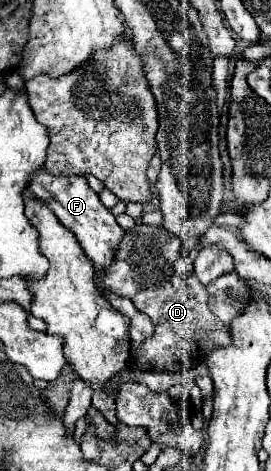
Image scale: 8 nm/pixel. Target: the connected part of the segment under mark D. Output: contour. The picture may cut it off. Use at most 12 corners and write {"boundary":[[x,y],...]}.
{"boundary":[[163,227],[127,231],[103,287],[153,319],[143,371],[231,343],[193,259]]}

